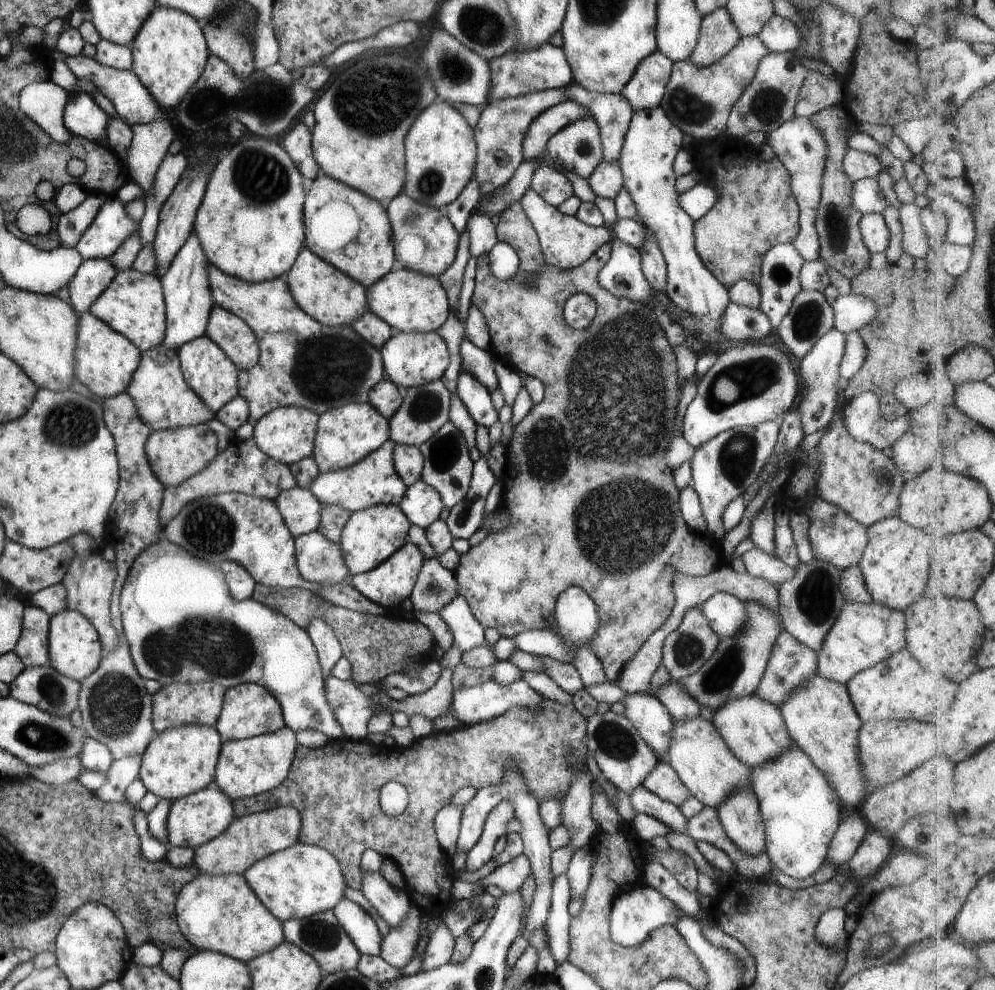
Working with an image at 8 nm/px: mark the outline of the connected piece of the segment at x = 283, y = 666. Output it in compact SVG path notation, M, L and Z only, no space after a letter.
M162 536L156 544L152 544L152 546L148 546L148 548L144 548L144 552L140 552L140 554L136 556L136 560L132 562L132 568L130 568L128 576L126 576L124 586L120 594L120 612L122 613L124 634L126 635L126 640L128 640L130 645L131 657L136 665L138 674L140 674L142 678L158 681L162 686L172 683L212 681L229 689L230 687L235 687L244 683L260 684L260 686L267 688L268 692L270 692L270 694L280 702L280 708L283 710L282 714L285 725L290 728L290 730L294 730L294 732L304 729L318 730L322 732L322 734L325 734L329 742L345 738L342 726L340 726L340 722L336 720L336 716L334 716L334 712L332 712L332 708L330 708L330 704L328 704L328 700L326 700L324 674L320 666L316 648L312 639L309 638L307 630L297 624L294 624L292 620L286 618L284 614L277 614L272 610L272 608L268 608L268 606L264 606L264 604L256 602L253 597L243 601L236 600L228 588L226 577L219 565L212 564L192 556L192 554L187 550L184 550L181 546L174 544L174 542L170 542L168 538Z

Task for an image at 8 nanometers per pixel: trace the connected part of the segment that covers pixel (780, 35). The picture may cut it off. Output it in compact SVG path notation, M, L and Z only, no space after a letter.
M780 15L772 16L757 35L770 53L796 51L803 45L804 38L794 22Z

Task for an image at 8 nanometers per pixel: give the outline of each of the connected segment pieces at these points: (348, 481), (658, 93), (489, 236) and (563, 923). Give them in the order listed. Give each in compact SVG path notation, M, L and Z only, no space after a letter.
M388 439L380 448L348 468L320 472L314 478L312 486L308 486L307 489L323 505L340 506L340 508L348 509L352 513L374 505L398 505L404 498L408 487L394 468L394 445L395 443Z
M658 50L640 60L632 78L621 92L634 111L660 106L660 100L666 90L665 84L672 72L672 64L673 62Z
M474 208L467 220L466 228L470 234L470 254L474 258L490 252L499 241L495 226L490 219L490 216L486 216Z
M562 873L554 879L550 912L548 912L548 920L544 924L550 954L558 964L567 960L570 950L571 916L568 913L568 903L571 897L568 876L566 873Z

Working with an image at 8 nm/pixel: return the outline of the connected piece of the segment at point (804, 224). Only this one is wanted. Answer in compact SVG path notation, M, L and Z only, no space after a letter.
M794 115L776 130L766 135L766 142L772 146L776 158L790 172L792 194L799 206L799 232L794 239L794 246L805 261L820 259L820 241L816 232L816 212L821 199L821 186L828 158L828 144L810 122L809 117Z

